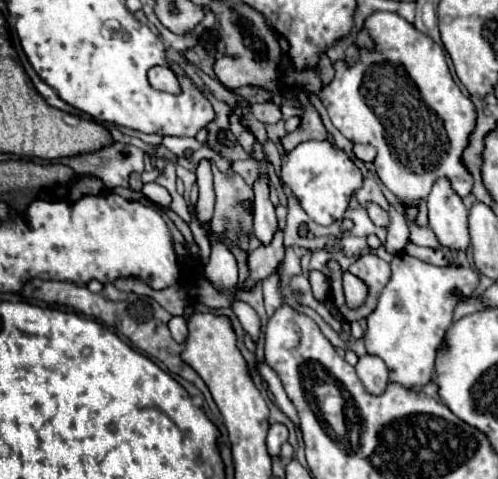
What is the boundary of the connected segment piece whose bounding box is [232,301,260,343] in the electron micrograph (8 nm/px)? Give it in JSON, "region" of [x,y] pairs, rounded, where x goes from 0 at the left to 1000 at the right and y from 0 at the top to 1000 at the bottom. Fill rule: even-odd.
{"region":[[[466,628],[466,649],[474,653],[482,678],[490,683],[490,691],[506,704],[510,716],[518,716],[518,699],[522,699],[522,662],[514,658],[514,649],[486,633],[486,628]]]}

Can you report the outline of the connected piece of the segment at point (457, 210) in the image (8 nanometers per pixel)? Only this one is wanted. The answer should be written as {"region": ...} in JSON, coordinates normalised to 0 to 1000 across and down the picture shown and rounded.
{"region":[[[896,370],[871,378],[859,407],[859,466],[871,478],[884,511],[900,520],[936,520],[944,507],[940,491],[940,436],[928,415],[904,390]]]}

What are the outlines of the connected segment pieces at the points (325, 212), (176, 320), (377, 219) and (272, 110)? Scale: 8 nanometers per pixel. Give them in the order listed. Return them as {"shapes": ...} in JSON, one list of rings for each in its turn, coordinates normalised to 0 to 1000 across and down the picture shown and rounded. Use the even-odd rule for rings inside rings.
{"shapes":[[[[606,294],[570,324],[562,349],[562,378],[586,399],[606,436],[622,449],[639,470],[667,470],[687,457],[699,436],[707,403],[727,390],[727,361],[703,336],[703,328],[663,303],[663,294]]],[[[345,662],[341,674],[337,674],[337,683],[341,683],[341,695],[345,695],[345,704],[349,704],[353,716],[369,716],[373,712],[378,683],[373,683],[369,662]]],[[[735,424],[735,441],[739,441],[739,453],[743,453],[755,470],[763,470],[763,474],[775,474],[775,470],[779,470],[779,445],[775,445],[763,428],[755,428],[755,424]]],[[[538,211],[534,215],[506,215],[502,228],[506,228],[506,240],[526,257],[554,257],[566,244],[562,223],[550,215],[538,215]]]]}

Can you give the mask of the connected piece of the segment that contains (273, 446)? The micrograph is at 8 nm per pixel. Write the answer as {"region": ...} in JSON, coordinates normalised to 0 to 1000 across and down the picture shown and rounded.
{"region":[[[562,883],[542,887],[538,912],[534,912],[534,933],[538,933],[542,954],[558,954],[562,950],[562,933],[566,933],[566,925],[574,925],[574,916],[578,916],[574,887],[562,887]]]}

